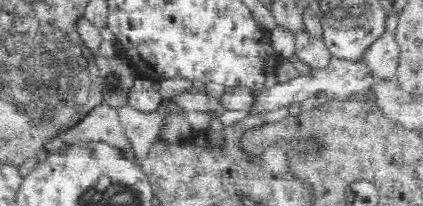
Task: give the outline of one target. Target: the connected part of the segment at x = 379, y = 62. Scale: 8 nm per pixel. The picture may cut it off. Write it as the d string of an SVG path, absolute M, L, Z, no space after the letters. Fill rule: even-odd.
M385 31L379 39L370 43L362 61L373 73L375 80L395 79L396 67L399 64L399 47L394 34Z

